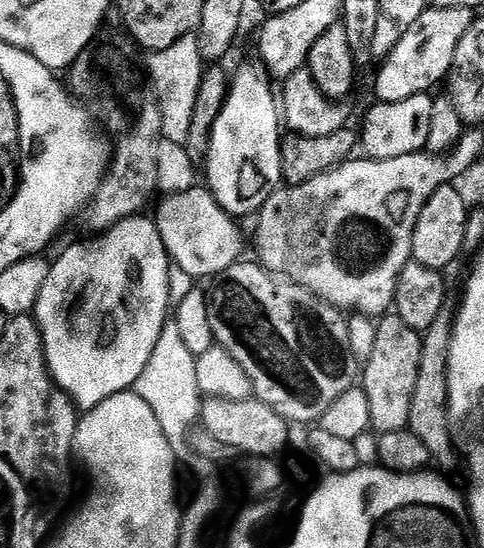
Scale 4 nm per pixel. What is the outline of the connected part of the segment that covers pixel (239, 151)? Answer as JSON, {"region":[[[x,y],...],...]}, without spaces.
{"region":[[[240,72],[230,80],[228,97],[224,103],[222,114],[218,114],[218,122],[212,127],[212,145],[208,151],[210,168],[216,171],[216,188],[214,195],[228,215],[233,218],[259,213],[260,207],[281,187],[280,175],[280,141],[282,139],[282,112],[278,100],[272,97],[273,85],[263,75],[256,72]]]}

